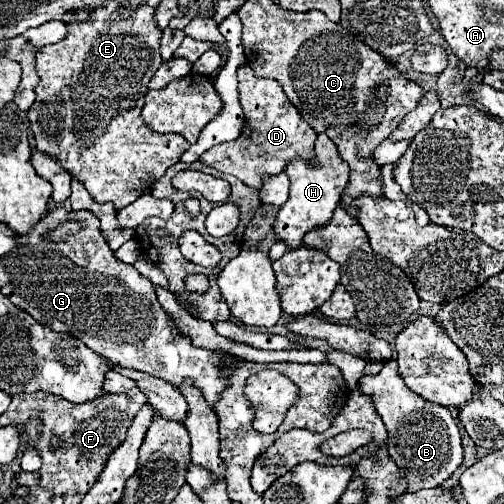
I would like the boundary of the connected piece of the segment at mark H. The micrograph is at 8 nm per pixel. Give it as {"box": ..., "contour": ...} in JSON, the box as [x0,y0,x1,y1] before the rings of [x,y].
{"box":[273,134,349,250],"contour":[[[319,134],[315,140],[315,166],[309,166],[303,160],[293,160],[285,172],[291,178],[291,194],[275,218],[273,232],[281,242],[287,244],[289,250],[295,250],[303,246],[303,238],[307,232],[323,228],[331,222],[333,210],[339,206],[341,194],[349,182],[349,166],[339,158],[337,148],[329,140],[329,136]]]}

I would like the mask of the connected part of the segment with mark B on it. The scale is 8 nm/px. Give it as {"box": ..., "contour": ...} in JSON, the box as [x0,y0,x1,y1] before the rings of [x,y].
{"box":[359,360,463,492],"contour":[[[395,360],[385,362],[377,376],[363,376],[359,380],[359,390],[373,398],[379,416],[385,422],[389,440],[387,450],[391,460],[407,478],[407,492],[417,492],[421,488],[431,488],[443,484],[463,462],[461,432],[449,408],[427,402],[419,394],[411,392],[397,372]]]}

